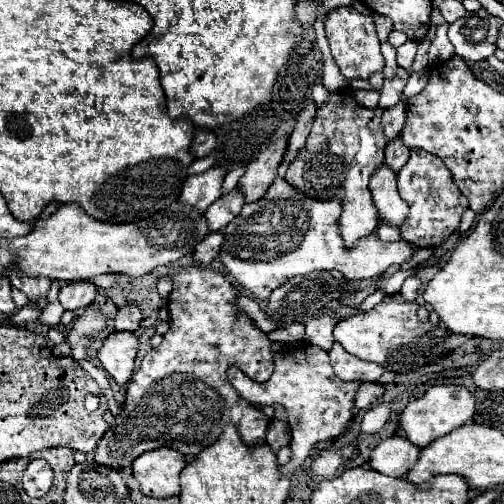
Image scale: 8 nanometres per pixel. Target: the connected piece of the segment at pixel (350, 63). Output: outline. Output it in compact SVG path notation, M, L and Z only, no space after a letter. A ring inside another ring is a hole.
M347 6L347 8L335 8L329 12L327 20L325 20L325 34L329 38L329 46L331 46L331 54L337 62L337 66L341 68L341 74L345 78L363 78L367 80L373 72L383 70L383 56L379 50L379 38L375 32L375 24L373 24L373 16L365 16L359 14L355 8Z

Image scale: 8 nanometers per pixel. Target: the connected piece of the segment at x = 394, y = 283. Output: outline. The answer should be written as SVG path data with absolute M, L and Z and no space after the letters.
M415 268L415 270L399 270L393 276L379 276L377 282L375 282L375 288L381 290L381 292L385 292L385 294L389 294L389 296L397 294L401 290L403 280L409 278L409 276L413 276L413 274L417 274L417 272L419 272L419 268Z

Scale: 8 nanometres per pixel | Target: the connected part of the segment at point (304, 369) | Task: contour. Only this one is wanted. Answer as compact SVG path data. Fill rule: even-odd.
M297 344L299 348L289 348L287 352L275 354L275 372L273 376L259 384L247 378L239 368L231 368L227 372L231 384L235 390L241 392L241 396L254 405L280 404L287 410L289 428L291 428L291 450L293 456L289 464L281 466L283 474L293 474L309 456L313 446L321 440L335 440L341 434L349 430L349 424L353 420L353 408L355 408L355 394L359 388L359 380L355 382L343 382L335 376L329 354L313 344Z

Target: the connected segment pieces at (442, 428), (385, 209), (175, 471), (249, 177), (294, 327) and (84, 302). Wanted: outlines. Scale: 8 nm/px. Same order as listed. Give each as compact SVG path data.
M431 386L423 398L413 400L405 406L405 410L399 414L399 426L405 432L405 438L411 444L417 444L419 448L431 444L435 438L445 436L447 432L469 424L475 414L475 398L473 394L463 386Z
M381 164L373 174L375 176L371 176L369 180L369 190L373 194L377 212L383 216L385 224L401 226L409 208L397 192L397 174L391 172L387 164Z
M157 448L151 452L141 454L133 464L133 476L137 478L137 482L141 484L141 492L145 496L151 498L169 498L169 496L177 496L179 494L179 474L185 468L187 460L181 452L173 450L173 448Z
M289 136L277 138L271 142L265 150L259 152L259 156L247 166L243 178L239 180L237 190L245 194L245 202L255 202L267 192L271 180L277 176L277 168L283 162L283 156L287 152L287 140Z
M293 322L293 324L289 324L287 328L277 329L273 332L270 332L267 334L267 337L272 342L301 342L303 332L305 332L304 325L299 322Z
M71 282L71 284L65 284L61 286L59 290L59 302L65 310L79 310L79 308L85 308L89 306L93 300L95 300L95 286L89 284L89 282Z

